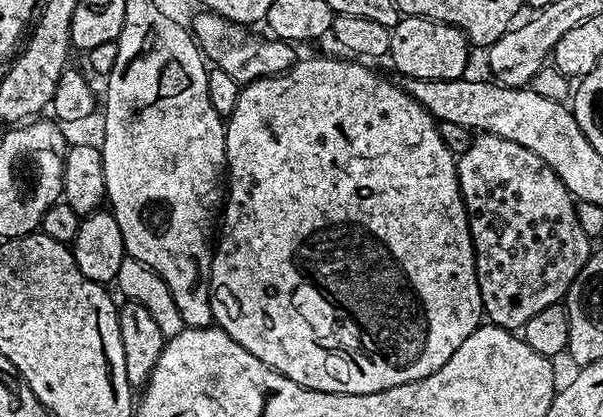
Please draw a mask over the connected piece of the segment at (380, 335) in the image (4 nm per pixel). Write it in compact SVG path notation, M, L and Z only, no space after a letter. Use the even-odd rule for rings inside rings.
M312 56L312 57L310 57L310 58L309 58L309 60L304 60L304 58L300 58L300 59L297 59L297 61L296 61L296 63L295 63L295 64L293 64L293 65L292 65L292 67L291 67L291 68L287 68L287 70L285 70L285 71L284 71L284 72L283 72L283 73L282 73L282 74L278 74L278 75L277 75L277 76L267 76L267 77L266 77L266 78L262 78L262 79L261 79L261 80L255 80L255 81L254 81L254 82L250 82L250 83L249 83L249 84L245 84L245 85L243 85L243 87L241 87L241 90L240 90L240 97L239 97L239 98L238 98L238 106L234 106L234 110L233 110L233 111L232 111L232 114L231 114L231 116L229 116L229 117L227 117L227 120L226 120L226 127L225 127L225 129L224 129L224 149L225 149L225 150L226 150L226 199L225 199L225 200L224 200L224 201L223 201L223 204L222 204L222 224L225 224L225 226L226 226L226 227L228 227L228 229L226 229L226 230L225 230L225 232L224 232L224 237L222 237L222 238L221 238L221 240L220 240L220 245L219 245L219 240L218 240L218 243L217 243L217 244L216 244L216 245L215 245L215 248L214 248L214 251L213 251L213 253L212 253L212 286L211 286L211 290L212 290L212 318L213 318L213 321L215 321L215 323L216 323L216 324L217 324L217 325L218 325L218 326L219 326L219 327L220 327L220 328L221 328L221 329L222 329L222 330L223 330L223 331L224 331L224 332L225 332L225 333L226 333L226 334L230 334L230 338L234 338L234 342L238 342L238 346L246 346L246 350L250 350L250 354L254 354L254 358L258 358L258 359L259 359L259 360L261 360L261 361L262 361L262 362L266 362L266 366L270 366L270 367L271 367L271 368L272 368L272 369L273 369L273 370L275 370L275 371L276 371L276 372L280 372L280 373L282 373L282 375L283 375L283 376L285 376L285 377L286 377L286 378L290 378L290 379L291 379L291 380L293 380L293 381L294 381L294 382L298 382L298 383L299 383L299 384L300 384L300 385L301 385L301 386L302 386L302 387L303 387L303 388L313 388L313 389L314 389L314 390L318 390L318 391L319 391L319 392L341 392L341 393L342 393L342 394L374 394L374 393L375 393L375 392L377 392L377 391L378 391L378 390L390 390L390 386L402 386L402 385L403 385L403 384L405 384L405 383L406 383L406 382L414 382L414 381L415 381L415 380L417 380L417 379L418 379L418 378L426 378L426 377L427 377L427 376L429 376L429 374L431 374L431 372L433 372L433 371L434 371L434 370L438 370L438 369L439 369L439 368L441 368L441 366L443 366L443 364L444 364L444 363L446 363L446 362L447 362L447 360L449 360L449 358L451 358L451 356L452 356L452 355L453 355L453 354L454 354L454 350L458 350L458 346L462 346L462 342L466 342L466 338L470 338L470 334L471 334L471 333L472 333L472 332L473 332L473 331L474 331L474 329L476 329L476 328L478 328L478 327L480 327L480 325L481 325L481 323L482 323L482 298L481 298L481 297L480 297L480 291L479 291L479 290L478 290L478 282L477 282L477 281L476 281L476 255L475 255L475 254L474 254L474 250L473 250L473 249L472 249L472 235L471 235L471 234L470 234L470 230L469 230L469 229L468 229L468 212L467 212L467 210L465 210L465 208L464 208L464 199L462 199L462 197L461 197L461 196L460 196L460 184L459 184L459 182L457 182L457 181L456 181L456 160L455 160L455 159L454 159L454 153L453 153L453 151L452 151L452 149L451 149L451 148L448 148L448 147L447 147L447 146L446 146L446 142L444 142L444 141L443 141L443 139L442 139L442 138L441 138L441 136L440 136L440 130L439 130L439 127L438 127L438 124L437 124L437 121L435 121L435 120L433 120L433 118L432 118L432 116L431 116L431 114L430 114L430 113L428 113L428 112L427 112L427 111L426 111L426 109L424 109L424 108L423 108L423 106L422 106L422 105L420 105L420 104L419 104L419 103L418 103L418 102L414 102L414 98L410 98L410 96L409 96L409 95L408 95L408 94L406 94L406 93L405 93L405 92L404 92L404 90L403 90L403 87L401 87L401 85L400 85L400 84L399 84L399 83L397 83L397 84L391 84L391 82L390 82L390 81L388 81L388 80L387 80L387 78L386 78L386 77L384 77L384 76L379 76L379 74L378 74L378 73L376 73L376 72L371 72L371 70L370 70L370 69L368 69L368 68L367 68L367 66L366 66L366 65L364 65L364 64L367 64L367 63L364 63L364 62L357 62L357 61L356 61L356 60L355 60L355 59L352 59L352 58L344 58L344 59L348 59L348 60L335 60L335 58L334 58L334 57L332 57L332 56Z

